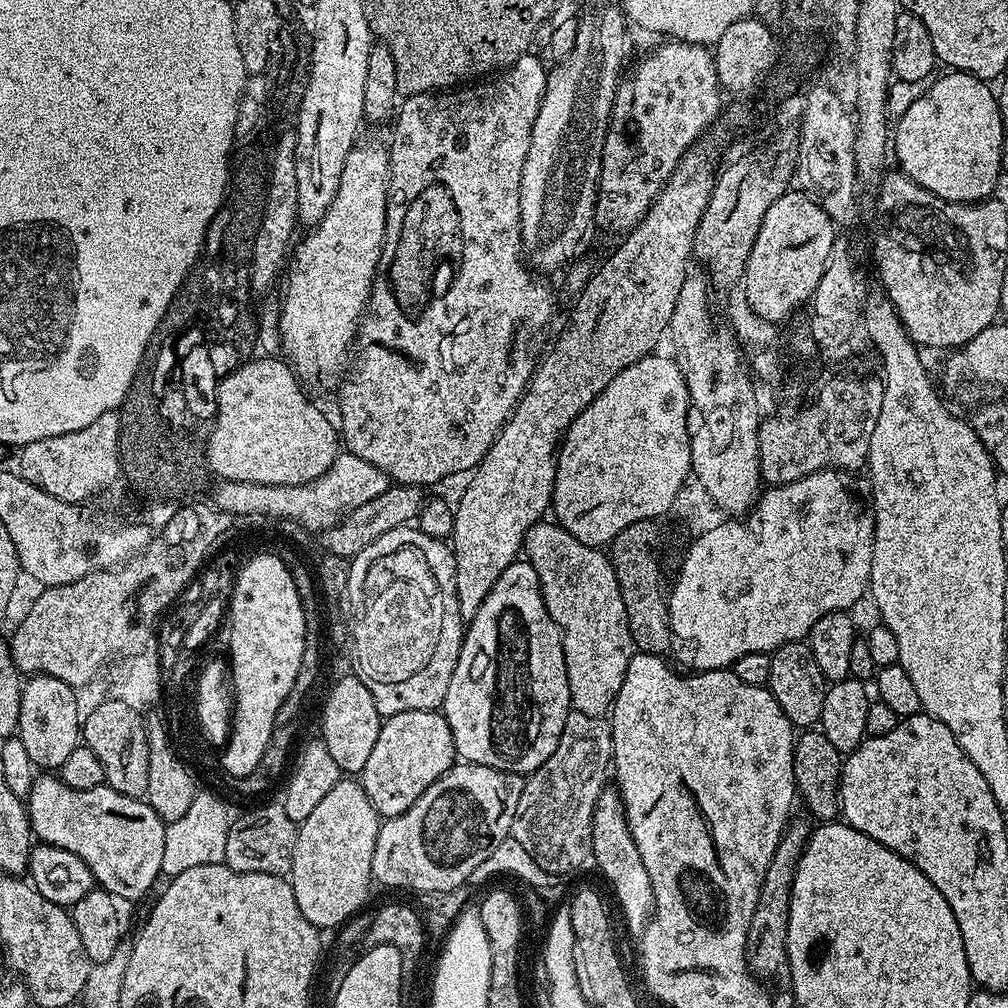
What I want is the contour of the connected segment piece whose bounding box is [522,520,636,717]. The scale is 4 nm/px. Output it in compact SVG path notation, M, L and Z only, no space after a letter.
M550 520L540 521L527 531L522 552L525 560L537 571L547 612L561 630L572 708L591 716L607 715L616 700L618 690L621 689L629 660L636 652L626 608L609 555L597 547L578 541L560 524Z

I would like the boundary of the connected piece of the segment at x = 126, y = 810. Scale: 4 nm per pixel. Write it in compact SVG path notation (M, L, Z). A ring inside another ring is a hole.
M40 774L26 798L26 807L28 821L32 823L32 835L37 841L78 854L78 858L90 866L97 885L121 901L142 899L155 886L156 879L161 879L166 821L150 807L147 799L118 794L118 790L109 788L105 783L94 790L74 790L60 781L59 775Z

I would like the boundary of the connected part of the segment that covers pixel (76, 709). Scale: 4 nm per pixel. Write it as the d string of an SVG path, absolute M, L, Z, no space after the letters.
M36 674L23 681L20 693L22 694L22 710L20 711L18 735L22 746L26 746L30 754L30 762L34 762L40 770L60 769L68 755L82 744L82 711L80 712L80 704L76 701L77 689L58 678Z

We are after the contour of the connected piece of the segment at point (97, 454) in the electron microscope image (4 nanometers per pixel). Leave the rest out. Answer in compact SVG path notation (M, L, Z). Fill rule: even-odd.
M113 416L82 426L70 434L47 436L38 442L30 442L19 449L20 465L18 471L26 482L62 498L62 502L83 505L95 492L108 488L121 475L119 422Z

